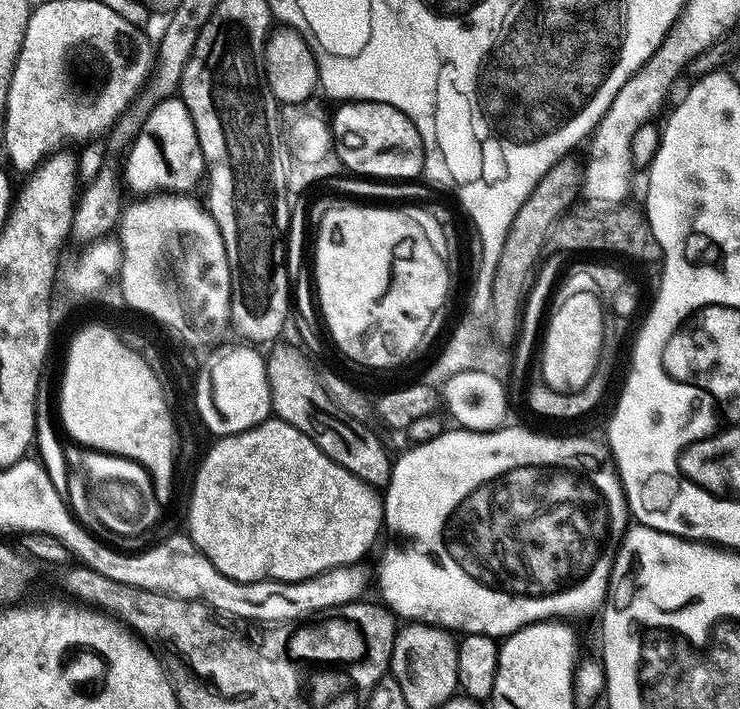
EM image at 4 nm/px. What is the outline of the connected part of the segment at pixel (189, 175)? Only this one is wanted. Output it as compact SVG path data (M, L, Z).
M179 98L163 100L148 115L132 147L127 149L128 161L122 164L122 180L138 194L188 194L205 175L204 155L190 118L190 110Z

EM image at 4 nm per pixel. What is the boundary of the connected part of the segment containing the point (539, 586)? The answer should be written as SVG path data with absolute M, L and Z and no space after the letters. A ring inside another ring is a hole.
M501 426L491 432L471 432L455 430L441 431L440 435L424 444L409 447L405 456L395 459L392 476L388 479L383 493L384 523L394 535L400 536L404 545L392 544L384 552L380 566L380 592L383 603L391 608L397 617L408 622L434 624L445 630L455 630L460 634L477 632L483 636L503 638L511 636L519 628L528 624L552 622L556 616L584 616L601 607L608 595L608 583L614 566L616 549L630 527L628 500L620 485L616 472L616 461L609 452L607 443L591 440L588 436L543 436L528 428L508 428ZM468 476L481 476L484 481L471 492L468 489Z

